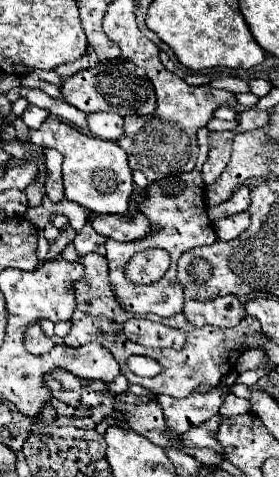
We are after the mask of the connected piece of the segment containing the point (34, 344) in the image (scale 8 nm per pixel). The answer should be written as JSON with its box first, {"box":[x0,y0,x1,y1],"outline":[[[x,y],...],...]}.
{"box":[24,323,56,355],"outline":[[[32,323],[26,331],[24,331],[24,345],[32,355],[44,355],[48,353],[56,343],[52,337],[44,335],[44,331],[40,329],[38,323]]]}

